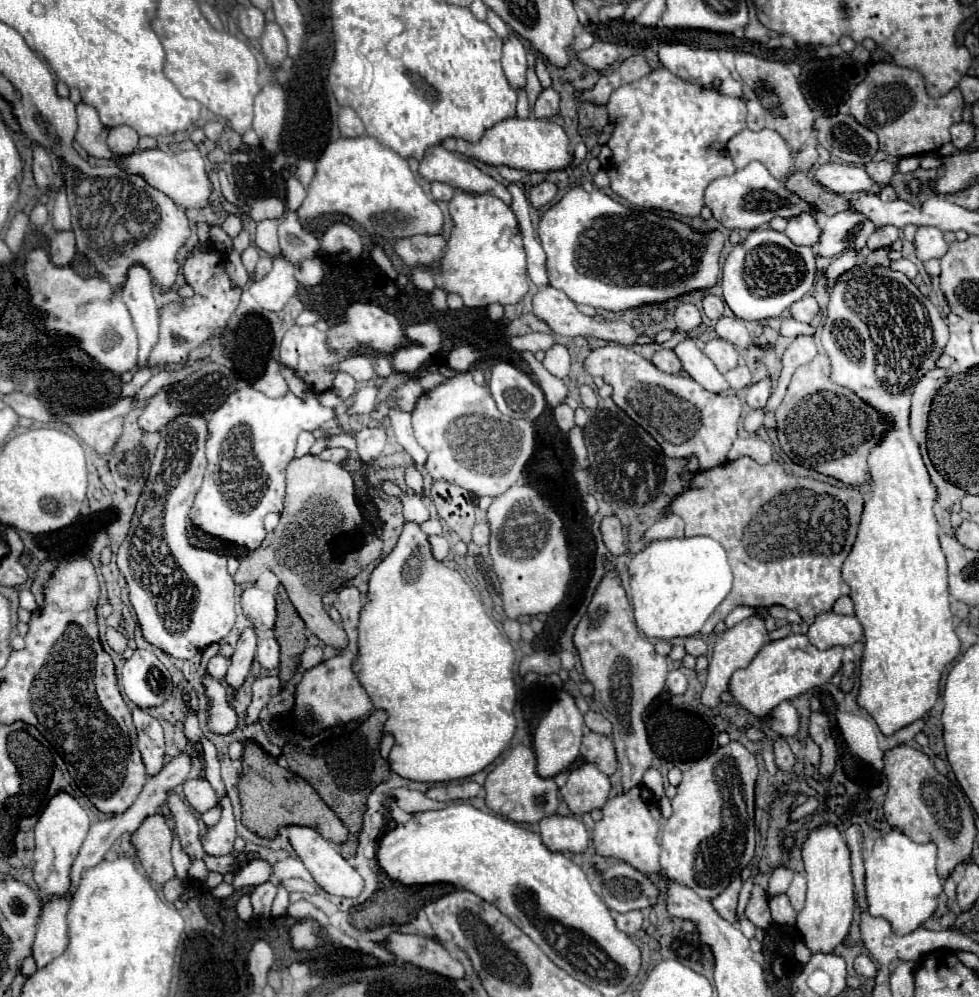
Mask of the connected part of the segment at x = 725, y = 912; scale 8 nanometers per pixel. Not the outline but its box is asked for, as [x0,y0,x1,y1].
[711,878,741,924]

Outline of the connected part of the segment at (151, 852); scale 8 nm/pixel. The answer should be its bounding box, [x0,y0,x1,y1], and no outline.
[131,814,175,884]

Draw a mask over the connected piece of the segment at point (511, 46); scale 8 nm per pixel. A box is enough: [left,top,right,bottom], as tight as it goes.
[503,34,527,90]

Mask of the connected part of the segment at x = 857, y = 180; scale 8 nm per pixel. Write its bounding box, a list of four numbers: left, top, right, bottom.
[815,164,875,194]

